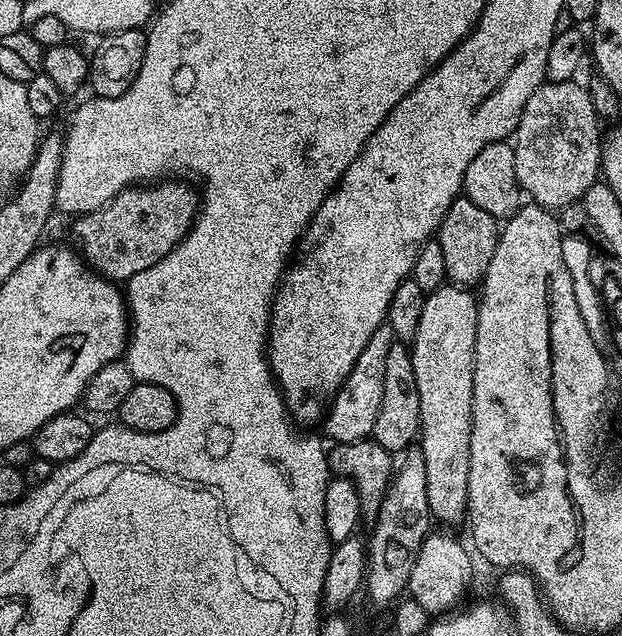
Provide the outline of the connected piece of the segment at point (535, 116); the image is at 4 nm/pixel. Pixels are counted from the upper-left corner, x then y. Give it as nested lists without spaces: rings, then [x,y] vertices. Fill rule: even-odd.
[[[543,82],[532,98],[528,98],[528,106],[524,106],[524,114],[520,114],[518,128],[512,137],[519,188],[533,203],[551,210],[561,210],[579,203],[588,186],[599,179],[603,139],[603,133],[598,133],[598,112],[594,109],[594,100],[578,82]]]

